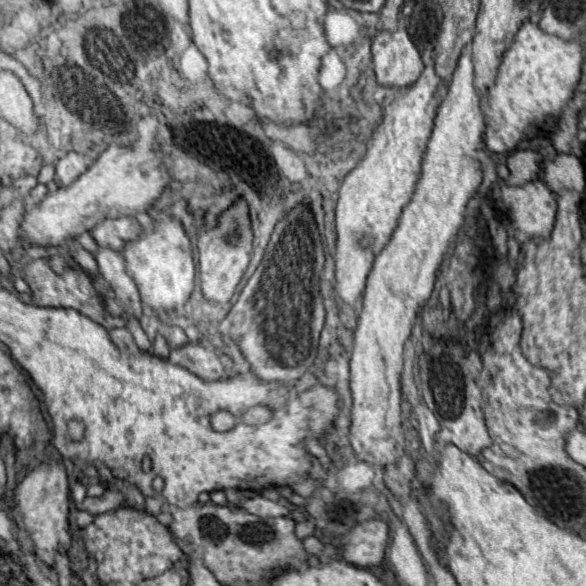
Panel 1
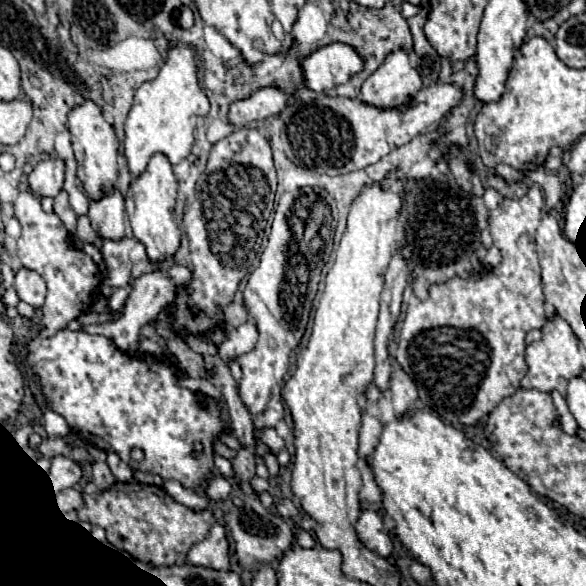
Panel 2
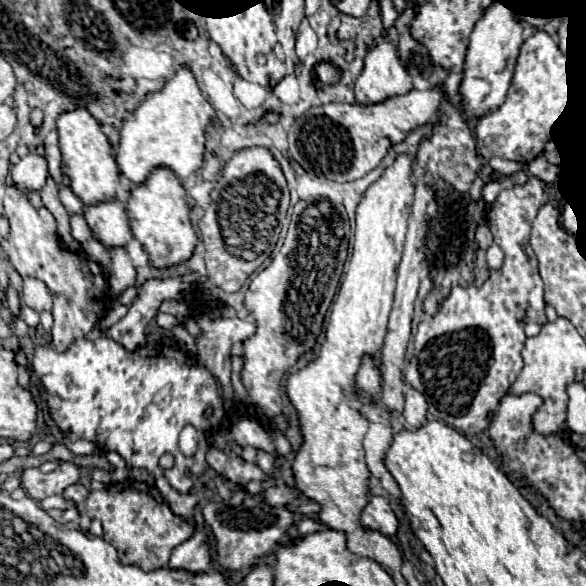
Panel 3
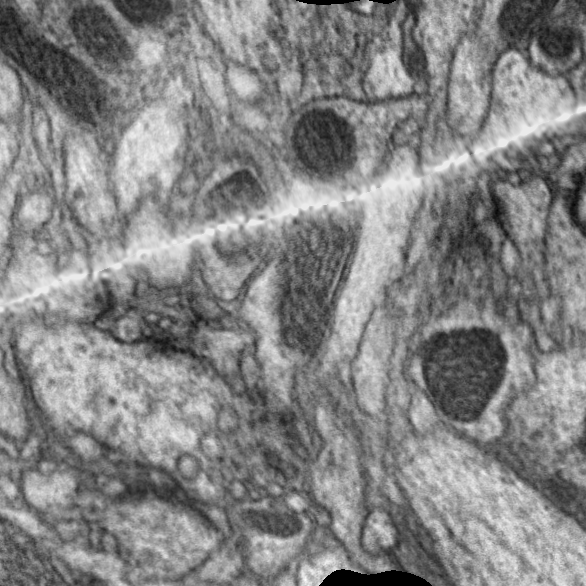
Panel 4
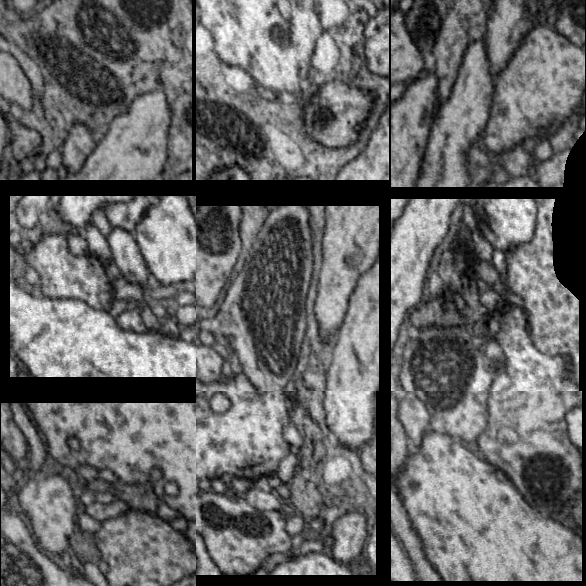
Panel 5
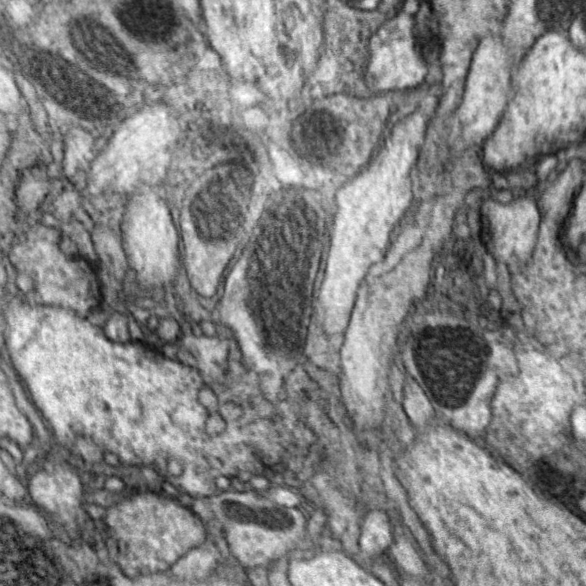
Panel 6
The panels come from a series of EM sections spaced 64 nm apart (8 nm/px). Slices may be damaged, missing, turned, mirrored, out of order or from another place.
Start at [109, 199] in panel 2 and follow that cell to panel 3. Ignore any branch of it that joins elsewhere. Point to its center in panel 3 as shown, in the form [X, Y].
[108, 223]

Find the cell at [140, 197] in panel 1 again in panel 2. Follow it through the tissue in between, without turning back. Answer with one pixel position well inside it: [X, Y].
[163, 119]

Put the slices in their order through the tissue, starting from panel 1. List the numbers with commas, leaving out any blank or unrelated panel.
1, 5, 6, 4, 3, 2

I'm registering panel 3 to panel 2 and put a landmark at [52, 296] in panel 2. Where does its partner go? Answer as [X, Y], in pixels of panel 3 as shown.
[60, 304]

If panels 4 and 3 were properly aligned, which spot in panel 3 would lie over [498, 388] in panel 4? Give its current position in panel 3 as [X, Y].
[486, 379]

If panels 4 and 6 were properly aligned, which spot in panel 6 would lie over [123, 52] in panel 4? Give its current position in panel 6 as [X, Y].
[122, 59]

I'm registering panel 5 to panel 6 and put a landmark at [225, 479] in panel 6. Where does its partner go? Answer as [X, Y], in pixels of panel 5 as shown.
[208, 479]

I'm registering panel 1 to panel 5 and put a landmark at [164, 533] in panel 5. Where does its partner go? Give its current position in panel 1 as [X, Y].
[148, 526]

